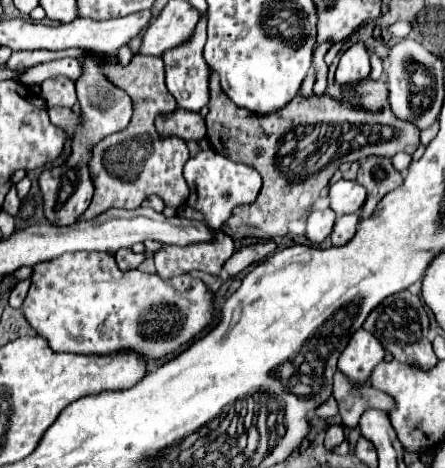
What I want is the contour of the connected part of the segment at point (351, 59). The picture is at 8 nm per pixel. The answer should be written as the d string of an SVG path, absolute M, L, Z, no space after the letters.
M356 41L340 57L340 63L336 69L336 83L340 85L354 83L358 79L368 77L368 73L370 73L370 59L368 59L366 45L362 41Z

